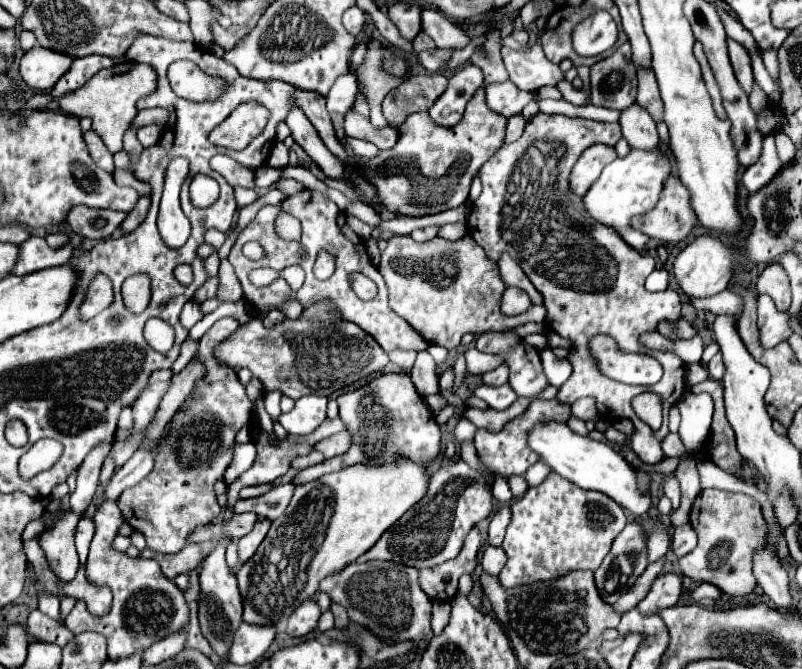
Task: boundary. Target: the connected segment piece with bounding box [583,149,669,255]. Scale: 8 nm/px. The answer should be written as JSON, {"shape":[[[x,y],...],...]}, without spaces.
{"shape":[[[631,149],[627,157],[615,159],[613,163],[609,163],[603,169],[601,177],[589,187],[587,195],[583,195],[583,207],[589,213],[589,217],[593,217],[599,223],[617,231],[619,237],[623,237],[623,241],[629,247],[633,247],[635,251],[645,255],[647,253],[645,245],[647,245],[649,237],[631,227],[631,217],[633,215],[643,215],[657,205],[667,173],[669,173],[669,159],[663,151]]]}

